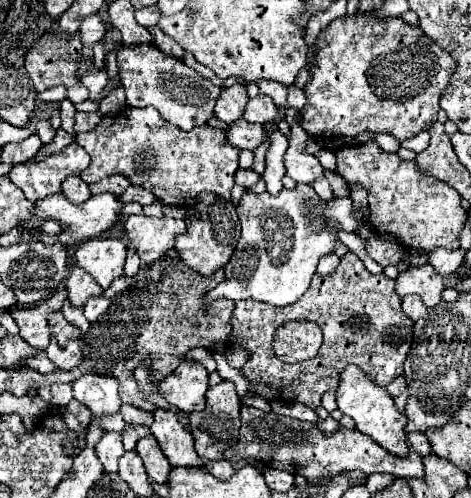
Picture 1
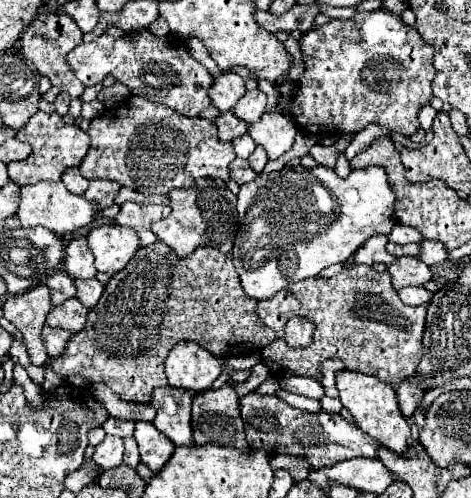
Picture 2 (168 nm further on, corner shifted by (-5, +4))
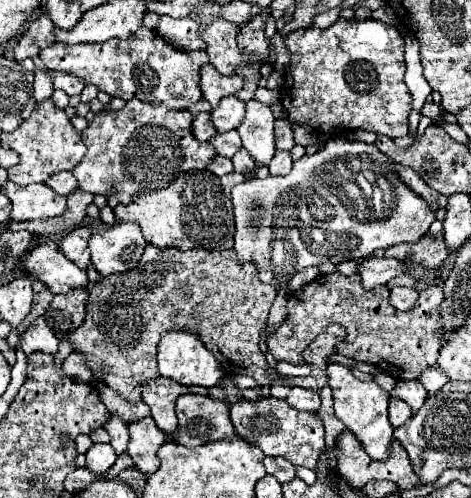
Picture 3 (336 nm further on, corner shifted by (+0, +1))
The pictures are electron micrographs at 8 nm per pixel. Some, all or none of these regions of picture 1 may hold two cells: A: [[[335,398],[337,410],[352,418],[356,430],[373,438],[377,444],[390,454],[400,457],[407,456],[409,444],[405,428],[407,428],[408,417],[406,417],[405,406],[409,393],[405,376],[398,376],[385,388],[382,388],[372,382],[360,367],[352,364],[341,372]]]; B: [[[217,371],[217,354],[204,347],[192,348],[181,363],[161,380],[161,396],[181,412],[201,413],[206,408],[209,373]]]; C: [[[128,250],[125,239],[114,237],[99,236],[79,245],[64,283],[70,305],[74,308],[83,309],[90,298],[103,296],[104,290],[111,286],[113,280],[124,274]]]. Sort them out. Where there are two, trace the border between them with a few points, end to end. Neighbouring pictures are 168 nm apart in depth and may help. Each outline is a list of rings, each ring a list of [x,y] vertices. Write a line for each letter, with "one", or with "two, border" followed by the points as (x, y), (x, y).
A: two, border (385, 388), (395, 405), (404, 411)
B: two, border (181, 362), (187, 360), (196, 361), (201, 363), (209, 372)
C: two, border (72, 263), (81, 267), (104, 289)

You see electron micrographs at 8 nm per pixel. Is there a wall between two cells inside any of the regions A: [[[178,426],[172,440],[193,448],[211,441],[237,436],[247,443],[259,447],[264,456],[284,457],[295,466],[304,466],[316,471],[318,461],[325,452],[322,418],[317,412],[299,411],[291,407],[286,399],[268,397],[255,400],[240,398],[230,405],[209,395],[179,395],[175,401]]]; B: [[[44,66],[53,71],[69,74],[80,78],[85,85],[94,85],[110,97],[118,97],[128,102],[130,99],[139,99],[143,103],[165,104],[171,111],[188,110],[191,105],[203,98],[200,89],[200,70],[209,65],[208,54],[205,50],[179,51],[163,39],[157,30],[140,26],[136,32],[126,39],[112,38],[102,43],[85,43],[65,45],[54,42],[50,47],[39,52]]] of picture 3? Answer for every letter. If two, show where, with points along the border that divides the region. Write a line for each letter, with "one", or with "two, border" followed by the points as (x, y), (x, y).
A: two, border (231, 405), (229, 407), (229, 419), (235, 435)
B: one

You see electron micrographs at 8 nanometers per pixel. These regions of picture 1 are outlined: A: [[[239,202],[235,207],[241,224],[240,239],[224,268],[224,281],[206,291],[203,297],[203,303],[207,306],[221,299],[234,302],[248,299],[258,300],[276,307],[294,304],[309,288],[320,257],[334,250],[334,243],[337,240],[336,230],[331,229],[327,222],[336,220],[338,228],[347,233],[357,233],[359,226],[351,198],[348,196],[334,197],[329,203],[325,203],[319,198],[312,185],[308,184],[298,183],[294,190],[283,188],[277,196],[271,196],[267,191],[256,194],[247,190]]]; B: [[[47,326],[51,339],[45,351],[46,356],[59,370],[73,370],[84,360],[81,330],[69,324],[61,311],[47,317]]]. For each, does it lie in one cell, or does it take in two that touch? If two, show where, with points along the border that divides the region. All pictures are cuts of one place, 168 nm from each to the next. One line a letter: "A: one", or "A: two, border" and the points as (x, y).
A: one
B: two, border (51, 337), (62, 347), (71, 339), (80, 339)

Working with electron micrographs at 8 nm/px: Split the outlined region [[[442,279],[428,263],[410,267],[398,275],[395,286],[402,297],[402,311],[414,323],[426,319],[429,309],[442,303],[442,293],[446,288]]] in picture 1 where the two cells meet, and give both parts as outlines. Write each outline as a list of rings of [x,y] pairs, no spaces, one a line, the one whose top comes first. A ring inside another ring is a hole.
[[[428,263],[424,266],[410,267],[401,272],[395,280],[398,295],[418,295],[426,309],[436,308],[442,303],[442,293],[446,288],[442,276]]]
[[[407,295],[402,297],[402,311],[415,323],[417,320],[426,319],[429,309],[423,304],[418,295]]]

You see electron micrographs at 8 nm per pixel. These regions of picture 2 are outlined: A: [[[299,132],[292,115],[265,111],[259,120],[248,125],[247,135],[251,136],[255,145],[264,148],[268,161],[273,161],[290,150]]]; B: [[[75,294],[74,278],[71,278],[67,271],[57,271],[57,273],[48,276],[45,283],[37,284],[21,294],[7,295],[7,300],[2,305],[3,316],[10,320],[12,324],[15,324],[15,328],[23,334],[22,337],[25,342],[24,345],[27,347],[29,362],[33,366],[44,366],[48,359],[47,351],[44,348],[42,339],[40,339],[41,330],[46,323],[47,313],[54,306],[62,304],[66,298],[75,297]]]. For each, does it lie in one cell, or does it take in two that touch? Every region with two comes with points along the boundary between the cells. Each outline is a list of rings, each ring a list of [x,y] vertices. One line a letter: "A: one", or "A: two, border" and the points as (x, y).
A: one
B: two, border (44, 283), (49, 289), (49, 300), (54, 305)

